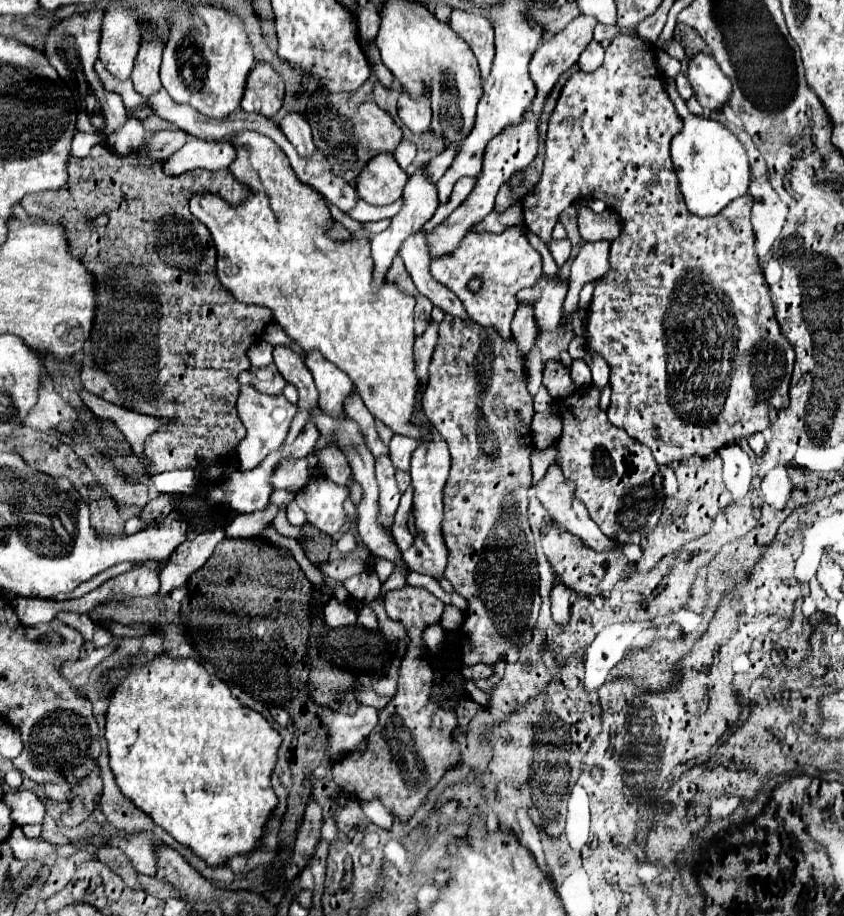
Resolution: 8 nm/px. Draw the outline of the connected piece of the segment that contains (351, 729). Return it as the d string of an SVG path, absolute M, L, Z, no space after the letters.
M339 696L339 700L333 706L333 720L329 724L329 742L333 758L353 750L355 744L361 742L361 738L371 734L379 720L375 708L359 706L353 714L347 714L347 708L347 696Z

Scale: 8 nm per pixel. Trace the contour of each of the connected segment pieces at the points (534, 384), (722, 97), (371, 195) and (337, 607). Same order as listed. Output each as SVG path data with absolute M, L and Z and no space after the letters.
M537 346L531 350L531 356L529 356L527 366L529 366L529 374L531 374L529 394L535 396L535 392L541 388L541 376L543 376L543 372L541 372L541 368L543 368L543 366L541 366L541 354L539 354Z
M695 54L687 62L687 78L695 98L703 108L717 112L731 98L731 80L721 72L719 64L707 54Z
M381 156L369 162L369 166L365 166L365 170L359 176L357 190L367 204L387 206L401 198L405 182L407 182L407 174L405 170L399 168L395 158Z
M331 598L324 607L324 621L332 628L357 624L357 612L347 608L335 598Z

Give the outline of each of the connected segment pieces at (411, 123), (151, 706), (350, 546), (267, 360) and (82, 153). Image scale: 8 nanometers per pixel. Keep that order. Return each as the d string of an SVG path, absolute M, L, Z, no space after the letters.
M401 92L399 104L397 104L397 114L399 114L403 126L407 126L411 132L423 134L429 130L431 110L429 110L429 102L425 102L425 98L421 98L421 102L413 102L409 98L409 94Z
M155 656L153 660L147 660L147 664L135 664L125 662L123 668L113 670L109 674L113 680L119 680L109 696L109 714L105 724L105 738L109 740L109 756L111 756L111 768L117 780L117 786L121 792L135 802L137 808L141 808L151 820L167 830L179 844L189 846L207 866L215 868L219 864L227 864L233 856L247 856L263 846L263 836L267 830L267 822L271 820L273 810L277 808L279 800L271 786L271 776L275 770L275 764L279 760L279 746L283 742L281 734L271 728L271 724L255 710L241 706L237 698L231 696L231 690L225 682L221 682L217 676L209 674L201 664L197 664L191 658L169 658L169 656Z
M347 530L339 540L337 540L337 548L339 548L339 552L343 554L343 556L347 556L347 554L353 554L355 550L357 550L357 538L355 538L355 534L353 534L353 530Z
M257 342L251 350L249 350L249 360L253 366L261 368L261 366L269 366L273 362L273 346L269 342Z
M77 132L75 138L73 138L73 144L71 144L71 156L75 158L87 158L91 148L95 144L99 144L101 138L97 138L95 134L87 134L87 132Z

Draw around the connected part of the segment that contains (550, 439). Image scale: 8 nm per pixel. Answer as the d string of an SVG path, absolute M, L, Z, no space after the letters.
M545 410L533 416L531 424L533 444L537 448L549 448L557 444L557 438L561 436L561 418L553 410Z

